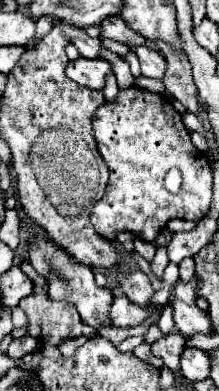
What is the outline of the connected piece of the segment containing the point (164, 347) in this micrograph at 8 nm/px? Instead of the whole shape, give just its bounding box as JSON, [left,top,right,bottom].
[151,333,185,375]

